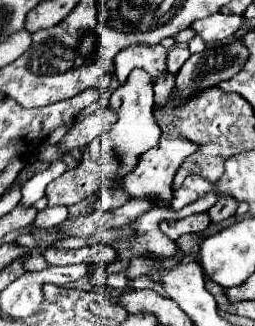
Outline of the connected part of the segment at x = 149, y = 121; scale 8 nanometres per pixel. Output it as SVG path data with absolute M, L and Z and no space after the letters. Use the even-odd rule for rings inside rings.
M139 68L133 70L129 74L127 82L113 92L111 110L117 114L117 122L113 124L113 128L109 130L109 134L105 136L105 140L117 152L119 166L113 172L111 184L99 188L101 200L103 200L99 204L99 210L105 210L105 212L111 212L111 210L115 210L115 208L119 208L119 206L123 206L127 202L125 200L125 192L121 192L121 188L117 188L121 176L127 176L137 166L139 156L159 142L161 128L157 126L157 120L153 118L153 82L151 82L151 76L145 70L139 70Z

